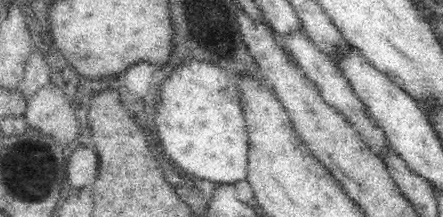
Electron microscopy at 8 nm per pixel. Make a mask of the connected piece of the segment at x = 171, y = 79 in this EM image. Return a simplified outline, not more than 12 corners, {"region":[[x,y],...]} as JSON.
{"region":[[180,58],[156,88],[158,150],[210,182],[244,179],[234,85]]}

